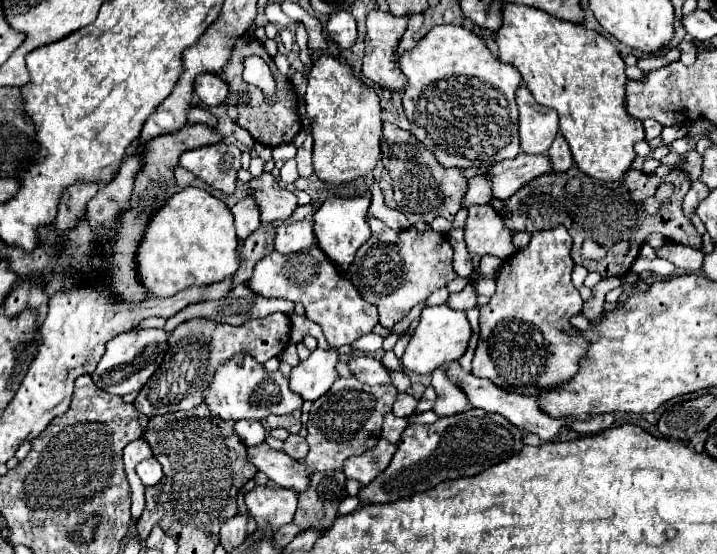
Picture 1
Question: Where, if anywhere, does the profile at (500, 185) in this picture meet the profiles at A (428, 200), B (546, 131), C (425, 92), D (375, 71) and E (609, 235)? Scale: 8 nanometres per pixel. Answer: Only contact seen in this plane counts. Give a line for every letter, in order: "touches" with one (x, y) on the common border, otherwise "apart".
A: apart
B: touches (533, 153)
C: touches (504, 159)
D: apart
E: touches (527, 184)

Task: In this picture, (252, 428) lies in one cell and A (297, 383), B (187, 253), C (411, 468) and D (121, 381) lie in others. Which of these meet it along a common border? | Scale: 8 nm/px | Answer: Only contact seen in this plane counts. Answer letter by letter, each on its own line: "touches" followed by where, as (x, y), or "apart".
A: apart
B: apart
C: apart
D: apart

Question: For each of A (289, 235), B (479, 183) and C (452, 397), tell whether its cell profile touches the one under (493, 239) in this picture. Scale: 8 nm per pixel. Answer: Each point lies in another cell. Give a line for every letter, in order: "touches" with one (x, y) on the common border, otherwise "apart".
A: apart
B: touches (478, 204)
C: apart

